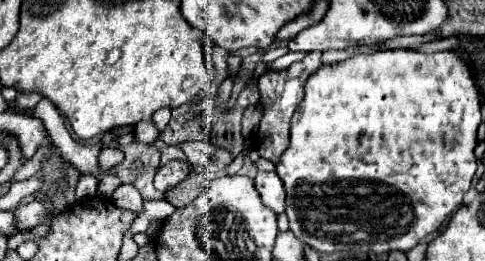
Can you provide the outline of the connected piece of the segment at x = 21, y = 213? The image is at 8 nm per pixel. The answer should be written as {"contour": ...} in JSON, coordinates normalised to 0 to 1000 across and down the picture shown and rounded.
{"contour":[[[62,770],[54,785],[41,785],[33,808],[33,847],[37,847],[37,885],[58,885],[78,870],[103,816],[95,808],[87,770]]]}

